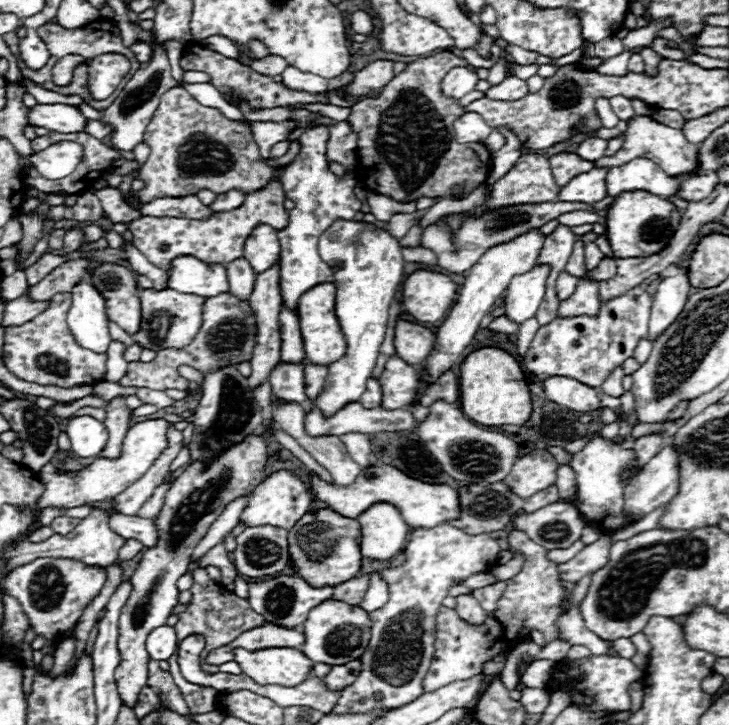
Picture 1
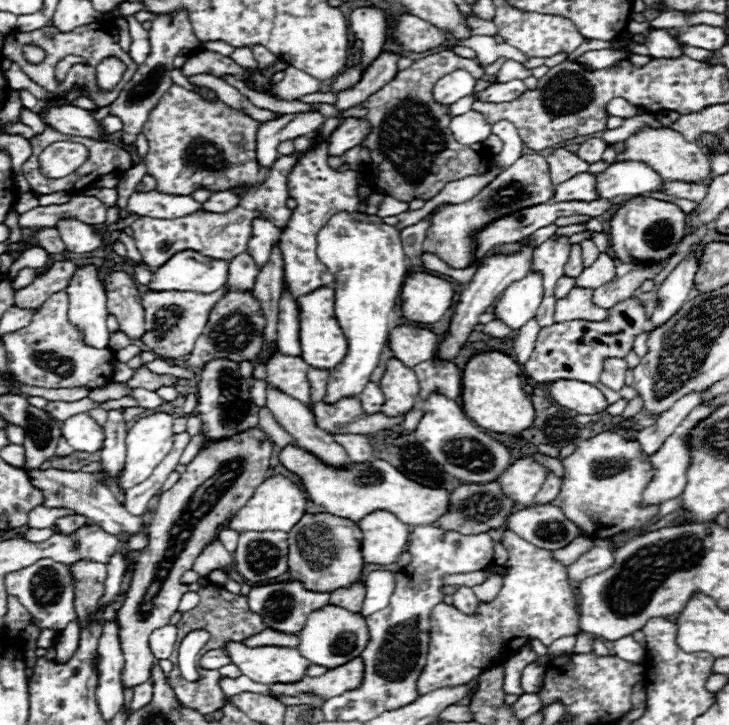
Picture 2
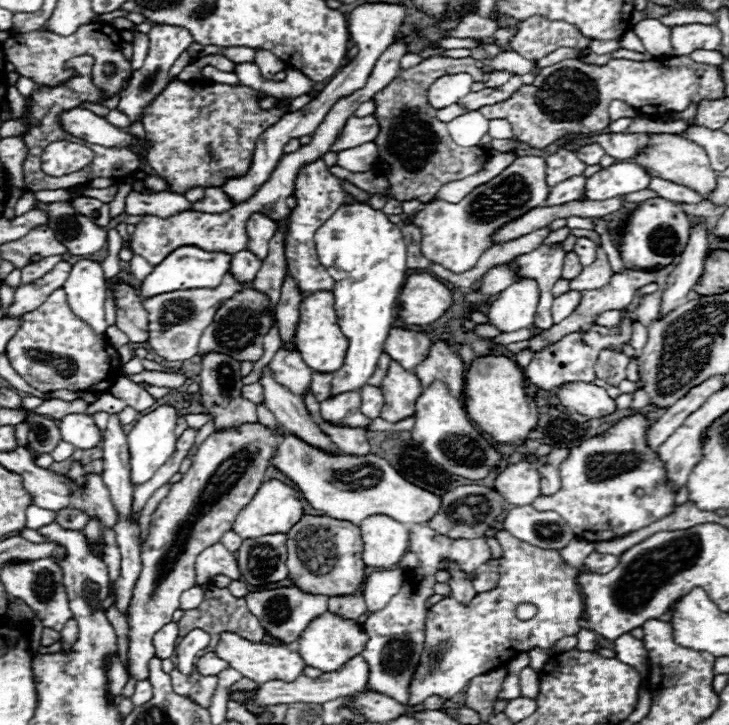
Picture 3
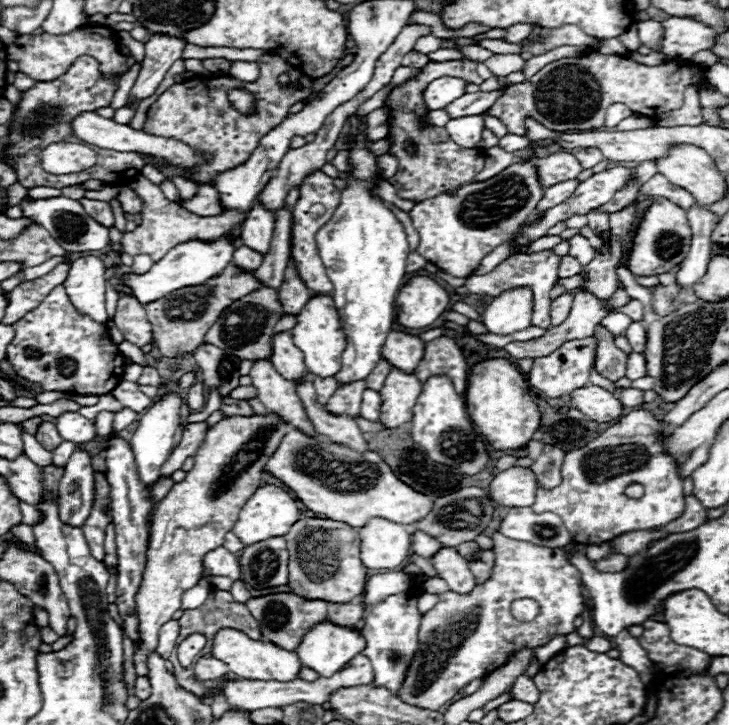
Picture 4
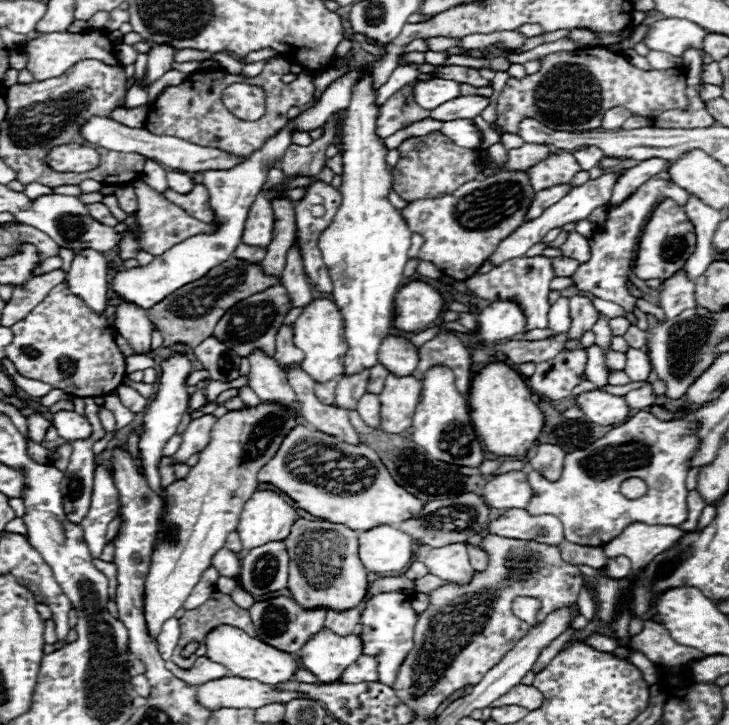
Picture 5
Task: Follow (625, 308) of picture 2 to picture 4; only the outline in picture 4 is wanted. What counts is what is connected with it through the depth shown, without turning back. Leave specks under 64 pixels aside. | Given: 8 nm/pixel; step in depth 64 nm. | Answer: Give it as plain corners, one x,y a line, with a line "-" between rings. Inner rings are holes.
594,336
590,338
582,338
582,340
572,340
562,344
556,352
552,352
550,356
544,356
540,360
534,360
530,374
526,374
526,380
532,388
540,390
542,394
546,394
548,398
562,398
568,396
570,392
574,392
576,388
582,388
588,384
590,378
590,366
594,362
594,354
596,354
598,342

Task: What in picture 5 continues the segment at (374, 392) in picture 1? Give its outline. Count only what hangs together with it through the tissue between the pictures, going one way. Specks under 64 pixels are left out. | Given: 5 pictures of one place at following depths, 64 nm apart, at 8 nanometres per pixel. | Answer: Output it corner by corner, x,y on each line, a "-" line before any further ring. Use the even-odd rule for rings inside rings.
364,394
360,400
358,400
358,414
360,414
360,418
368,424
368,426
372,426
372,428
378,428
378,424
380,424
380,400
378,400
378,396
376,394

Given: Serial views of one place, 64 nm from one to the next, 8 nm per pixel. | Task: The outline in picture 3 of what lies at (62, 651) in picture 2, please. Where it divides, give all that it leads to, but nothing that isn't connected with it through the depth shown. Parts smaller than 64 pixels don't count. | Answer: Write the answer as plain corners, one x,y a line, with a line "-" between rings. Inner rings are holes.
70,620
66,626
64,626
64,630
60,632
60,636
62,636
62,650
68,650
74,642
76,642
76,638
78,638
78,626
76,626
76,622
74,620

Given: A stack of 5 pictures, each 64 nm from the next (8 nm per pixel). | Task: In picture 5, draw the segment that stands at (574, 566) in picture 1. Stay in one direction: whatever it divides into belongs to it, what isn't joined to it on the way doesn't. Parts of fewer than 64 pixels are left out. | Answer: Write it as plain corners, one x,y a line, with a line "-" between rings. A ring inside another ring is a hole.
620,556
620,558
610,558
606,562
606,566
604,566
604,572
608,576
612,576
612,578
626,578
630,574
630,568
632,568
630,560
624,558
624,556

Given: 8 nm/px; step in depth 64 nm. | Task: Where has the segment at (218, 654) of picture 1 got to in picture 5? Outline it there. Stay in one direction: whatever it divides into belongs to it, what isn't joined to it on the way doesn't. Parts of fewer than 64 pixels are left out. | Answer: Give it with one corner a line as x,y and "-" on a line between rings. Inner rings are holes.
198,658
190,670
182,670
178,668
174,662
165,663
166,668
176,676
180,678
182,682
186,682
188,686
200,686
204,682
210,682
210,680
218,680
218,678
224,678
228,676
228,670
222,666
222,664
216,664
216,662
210,662
208,658

